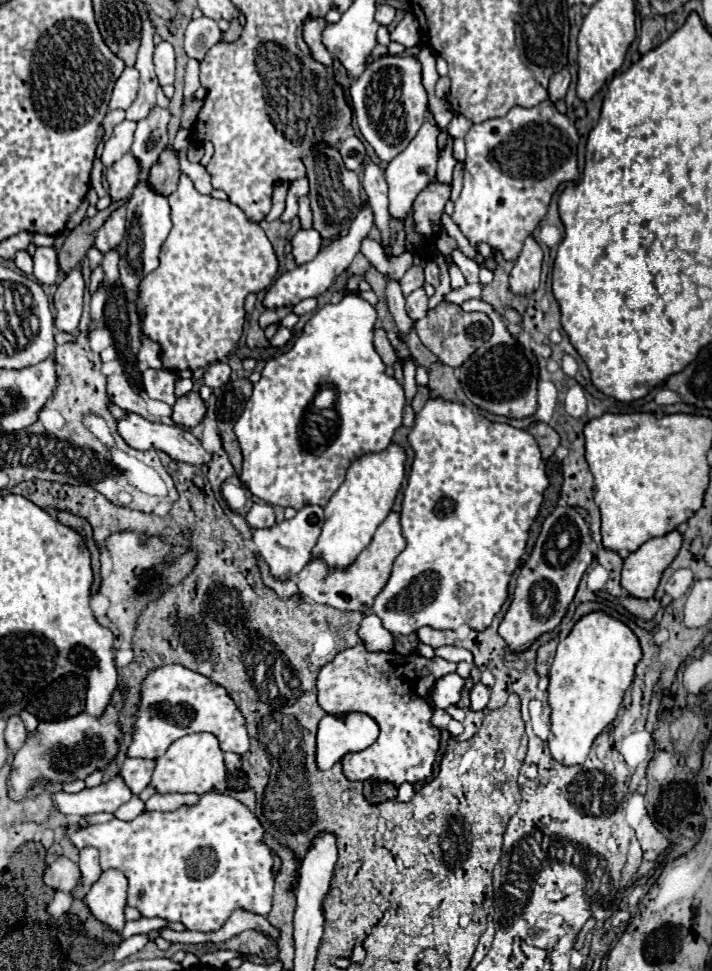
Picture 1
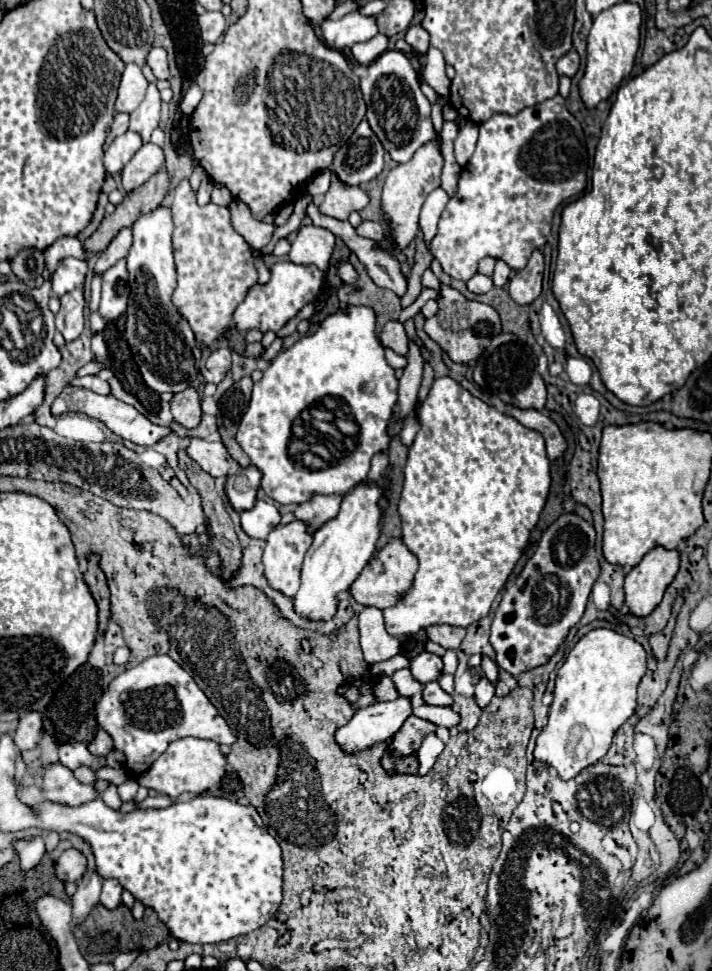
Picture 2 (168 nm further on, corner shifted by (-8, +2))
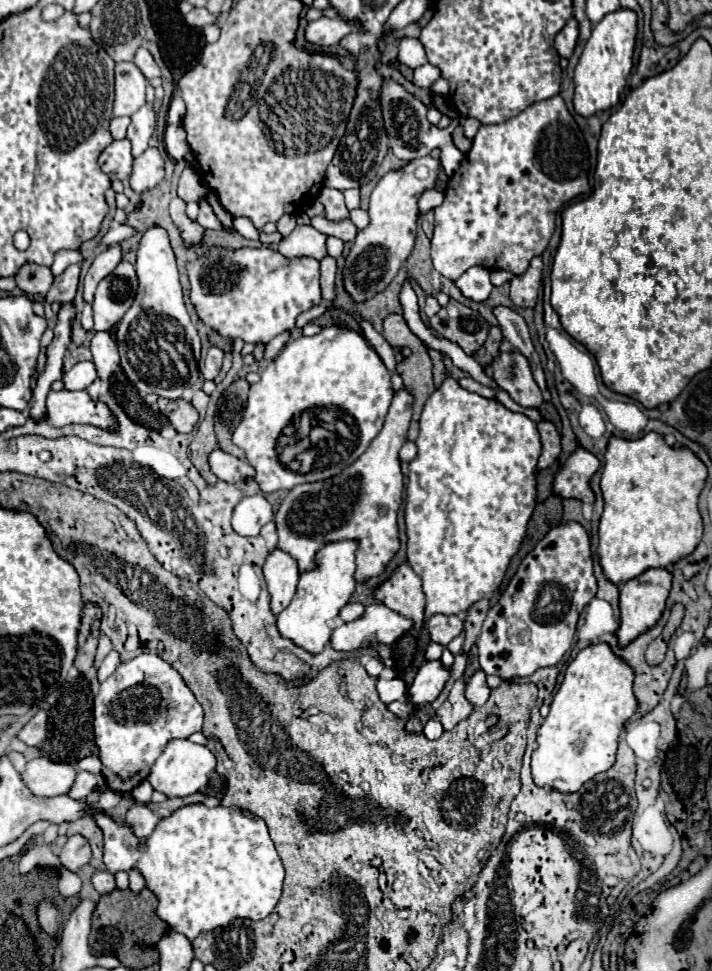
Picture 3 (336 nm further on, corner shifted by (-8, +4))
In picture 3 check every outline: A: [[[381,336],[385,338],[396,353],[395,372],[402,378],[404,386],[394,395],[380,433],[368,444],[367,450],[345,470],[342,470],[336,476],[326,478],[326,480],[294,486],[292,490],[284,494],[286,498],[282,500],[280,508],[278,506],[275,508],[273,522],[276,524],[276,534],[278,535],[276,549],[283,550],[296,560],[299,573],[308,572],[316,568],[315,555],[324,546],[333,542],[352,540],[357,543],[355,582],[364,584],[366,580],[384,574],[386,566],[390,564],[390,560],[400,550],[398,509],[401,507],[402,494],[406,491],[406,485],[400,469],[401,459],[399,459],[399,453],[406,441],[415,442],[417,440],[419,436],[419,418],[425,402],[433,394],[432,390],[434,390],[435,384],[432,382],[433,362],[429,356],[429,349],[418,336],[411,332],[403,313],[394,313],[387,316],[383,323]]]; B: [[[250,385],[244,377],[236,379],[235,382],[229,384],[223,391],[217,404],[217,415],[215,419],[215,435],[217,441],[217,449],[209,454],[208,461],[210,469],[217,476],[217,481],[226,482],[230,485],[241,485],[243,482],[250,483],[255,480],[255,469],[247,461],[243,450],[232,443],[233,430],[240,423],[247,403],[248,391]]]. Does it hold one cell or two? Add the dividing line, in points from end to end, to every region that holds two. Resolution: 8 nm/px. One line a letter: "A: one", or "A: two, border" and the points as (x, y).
A: two, border (403, 388), (413, 398), (411, 418), (406, 432), (407, 440)
B: two, border (217, 447), (219, 446), (231, 455), (246, 461)

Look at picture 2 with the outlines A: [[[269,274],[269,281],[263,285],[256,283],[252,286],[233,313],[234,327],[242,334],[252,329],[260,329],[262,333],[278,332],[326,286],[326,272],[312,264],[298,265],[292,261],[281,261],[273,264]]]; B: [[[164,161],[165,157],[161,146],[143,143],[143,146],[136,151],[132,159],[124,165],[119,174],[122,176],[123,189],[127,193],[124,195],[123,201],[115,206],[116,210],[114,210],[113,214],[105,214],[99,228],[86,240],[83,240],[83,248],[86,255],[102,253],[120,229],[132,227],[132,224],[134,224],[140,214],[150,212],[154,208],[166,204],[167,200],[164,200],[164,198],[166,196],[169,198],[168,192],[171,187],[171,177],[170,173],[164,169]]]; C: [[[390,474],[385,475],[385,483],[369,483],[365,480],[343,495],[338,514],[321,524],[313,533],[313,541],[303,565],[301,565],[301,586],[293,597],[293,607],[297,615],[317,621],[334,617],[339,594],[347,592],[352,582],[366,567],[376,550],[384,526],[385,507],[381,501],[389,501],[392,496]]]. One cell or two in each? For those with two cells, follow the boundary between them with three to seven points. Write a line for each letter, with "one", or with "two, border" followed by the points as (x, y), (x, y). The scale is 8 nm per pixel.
A: one
B: two, border (163, 168), (156, 171), (138, 187), (126, 191)
C: one

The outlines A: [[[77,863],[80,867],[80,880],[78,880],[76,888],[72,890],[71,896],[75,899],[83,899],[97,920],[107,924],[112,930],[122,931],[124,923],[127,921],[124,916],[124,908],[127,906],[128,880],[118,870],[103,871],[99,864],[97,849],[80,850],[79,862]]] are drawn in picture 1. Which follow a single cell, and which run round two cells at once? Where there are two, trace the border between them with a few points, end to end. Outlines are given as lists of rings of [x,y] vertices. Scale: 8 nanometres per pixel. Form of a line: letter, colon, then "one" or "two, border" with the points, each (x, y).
A: two, border (103, 871), (92, 885), (83, 899)

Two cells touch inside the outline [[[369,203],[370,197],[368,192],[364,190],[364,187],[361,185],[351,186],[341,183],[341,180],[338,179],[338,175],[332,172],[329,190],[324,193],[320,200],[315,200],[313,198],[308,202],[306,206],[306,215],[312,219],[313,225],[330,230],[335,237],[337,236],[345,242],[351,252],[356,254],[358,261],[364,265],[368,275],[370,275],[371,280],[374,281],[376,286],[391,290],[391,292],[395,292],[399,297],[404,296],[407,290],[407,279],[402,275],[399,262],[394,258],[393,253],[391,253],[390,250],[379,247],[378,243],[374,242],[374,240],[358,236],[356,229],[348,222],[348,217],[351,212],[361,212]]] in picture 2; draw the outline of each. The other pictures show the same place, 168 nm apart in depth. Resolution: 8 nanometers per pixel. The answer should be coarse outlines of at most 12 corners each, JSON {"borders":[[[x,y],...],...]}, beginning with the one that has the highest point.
{"borders":[[[331,173],[318,200],[325,216],[348,221],[370,203],[364,187]],[[314,198],[306,206],[313,225],[330,230],[356,254],[379,288],[399,297],[407,279],[390,250],[358,236],[348,221],[325,216]]]}

